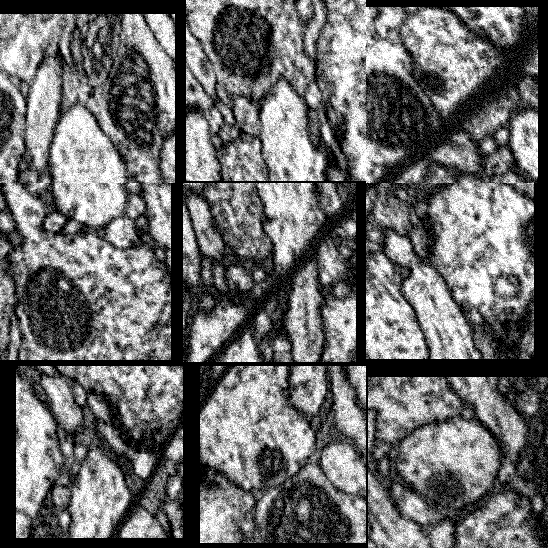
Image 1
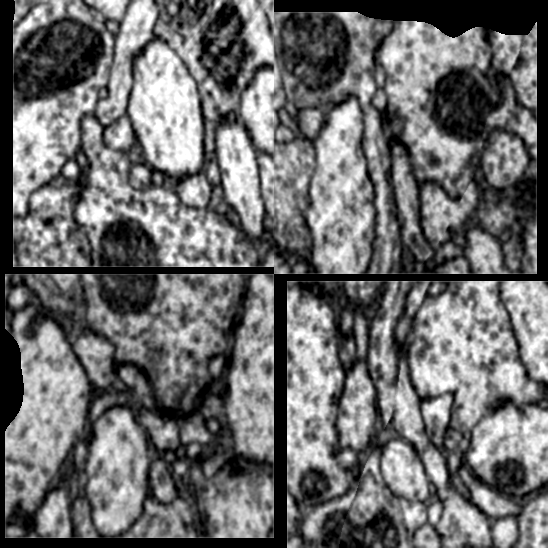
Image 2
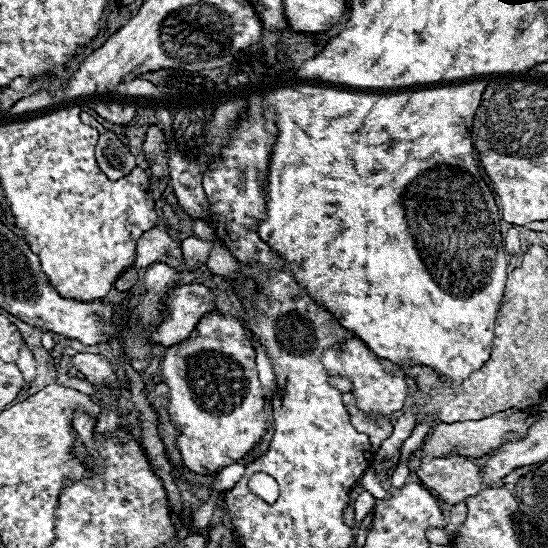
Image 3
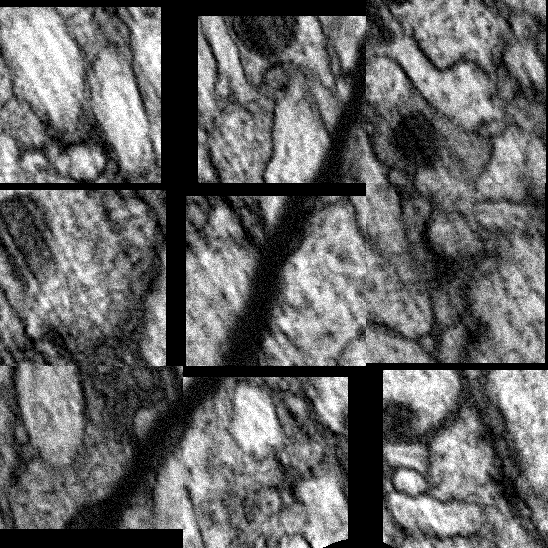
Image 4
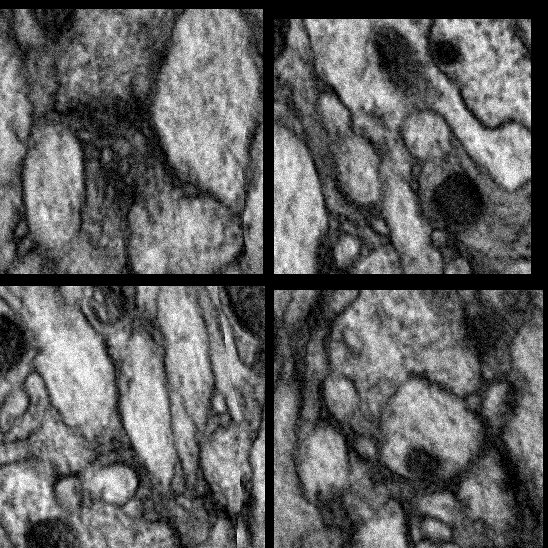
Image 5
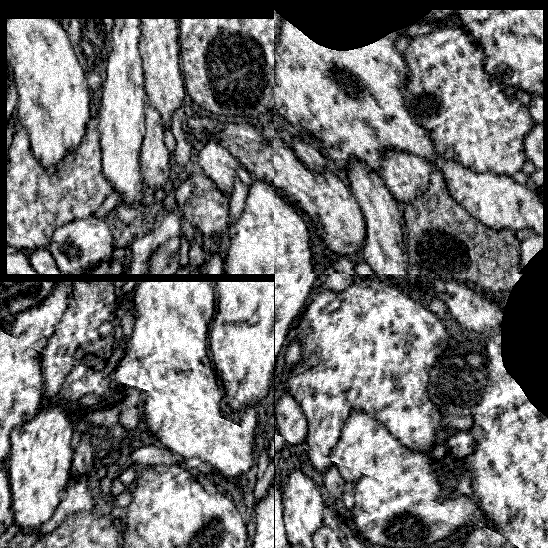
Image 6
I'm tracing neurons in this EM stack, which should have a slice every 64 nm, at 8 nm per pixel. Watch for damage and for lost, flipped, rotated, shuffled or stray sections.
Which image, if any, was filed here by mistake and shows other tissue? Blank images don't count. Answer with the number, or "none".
3

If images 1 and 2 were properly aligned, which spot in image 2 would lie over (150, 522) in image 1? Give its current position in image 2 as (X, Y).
(183, 517)

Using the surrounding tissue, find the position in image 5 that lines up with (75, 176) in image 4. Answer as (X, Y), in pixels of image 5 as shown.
(109, 499)

